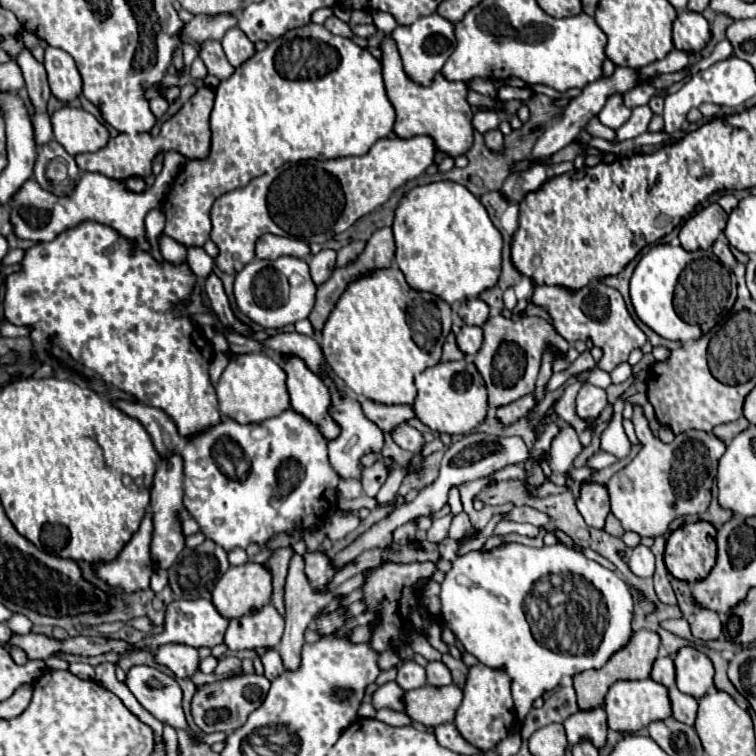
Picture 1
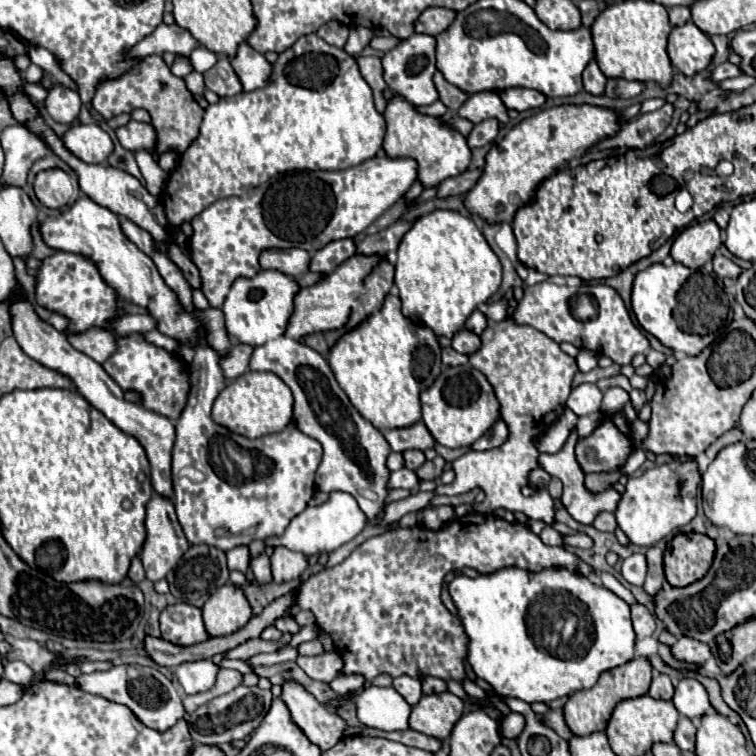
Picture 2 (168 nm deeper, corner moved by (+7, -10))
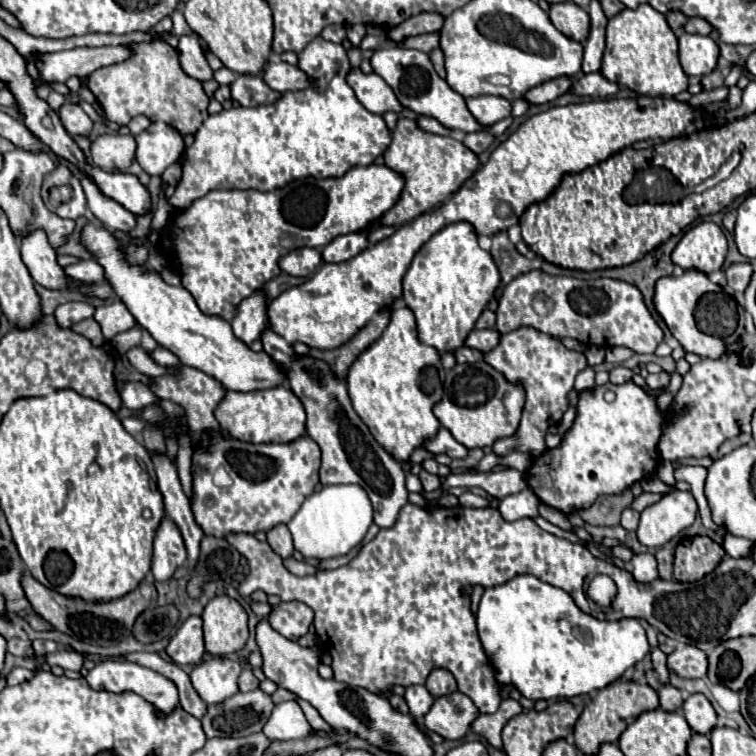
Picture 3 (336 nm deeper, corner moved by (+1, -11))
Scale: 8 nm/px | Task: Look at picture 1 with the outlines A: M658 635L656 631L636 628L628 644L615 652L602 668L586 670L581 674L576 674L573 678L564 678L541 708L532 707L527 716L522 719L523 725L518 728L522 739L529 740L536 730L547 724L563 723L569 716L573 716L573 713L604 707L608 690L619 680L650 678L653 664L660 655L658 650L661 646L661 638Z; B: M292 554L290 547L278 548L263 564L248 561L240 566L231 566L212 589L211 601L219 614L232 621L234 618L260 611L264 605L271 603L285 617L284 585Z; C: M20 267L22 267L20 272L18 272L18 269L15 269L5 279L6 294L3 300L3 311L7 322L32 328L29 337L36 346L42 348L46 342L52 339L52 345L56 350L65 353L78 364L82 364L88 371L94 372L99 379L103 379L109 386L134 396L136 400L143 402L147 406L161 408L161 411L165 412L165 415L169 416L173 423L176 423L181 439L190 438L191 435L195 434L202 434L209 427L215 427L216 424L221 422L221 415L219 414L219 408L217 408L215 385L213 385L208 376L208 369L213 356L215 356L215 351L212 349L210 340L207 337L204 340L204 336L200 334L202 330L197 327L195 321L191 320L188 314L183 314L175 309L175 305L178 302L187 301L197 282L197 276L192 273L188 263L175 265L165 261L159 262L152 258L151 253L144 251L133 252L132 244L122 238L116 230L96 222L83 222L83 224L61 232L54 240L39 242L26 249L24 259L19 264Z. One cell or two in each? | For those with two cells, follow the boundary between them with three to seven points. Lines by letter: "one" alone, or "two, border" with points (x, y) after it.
A: two, border (572, 678), (572, 687), (579, 710)
B: two, border (263, 564), (271, 576), (271, 602)
C: one

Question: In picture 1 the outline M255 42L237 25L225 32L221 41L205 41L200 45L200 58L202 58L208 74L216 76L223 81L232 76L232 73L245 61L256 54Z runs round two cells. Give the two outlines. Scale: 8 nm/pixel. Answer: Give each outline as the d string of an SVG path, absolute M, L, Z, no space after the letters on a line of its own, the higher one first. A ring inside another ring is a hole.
M237 25L235 28L229 28L221 40L222 49L228 59L228 63L234 68L238 68L245 61L250 60L256 54L255 42L251 42L248 36L242 32Z
M205 41L200 45L200 48L199 55L208 70L208 74L216 76L220 81L232 76L236 68L228 63L221 41Z

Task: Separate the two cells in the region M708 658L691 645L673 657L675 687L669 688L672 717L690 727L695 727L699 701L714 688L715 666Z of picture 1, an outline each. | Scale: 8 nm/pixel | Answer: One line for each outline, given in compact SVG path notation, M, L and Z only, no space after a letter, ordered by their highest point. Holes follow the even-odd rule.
M691 645L680 649L673 657L675 687L697 701L714 688L715 666L708 658L701 649Z
M677 687L669 688L669 695L673 710L672 717L687 726L695 727L699 701L680 692Z

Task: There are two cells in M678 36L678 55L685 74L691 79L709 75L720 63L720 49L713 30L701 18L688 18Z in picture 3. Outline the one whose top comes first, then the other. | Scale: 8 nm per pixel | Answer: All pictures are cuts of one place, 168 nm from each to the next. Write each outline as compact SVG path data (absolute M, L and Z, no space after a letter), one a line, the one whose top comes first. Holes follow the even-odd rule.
M688 18L688 21L685 23L683 29L686 33L704 36L713 35L711 25L701 18Z
M681 32L678 36L678 55L683 71L691 79L703 78L720 65L720 49L713 35Z

